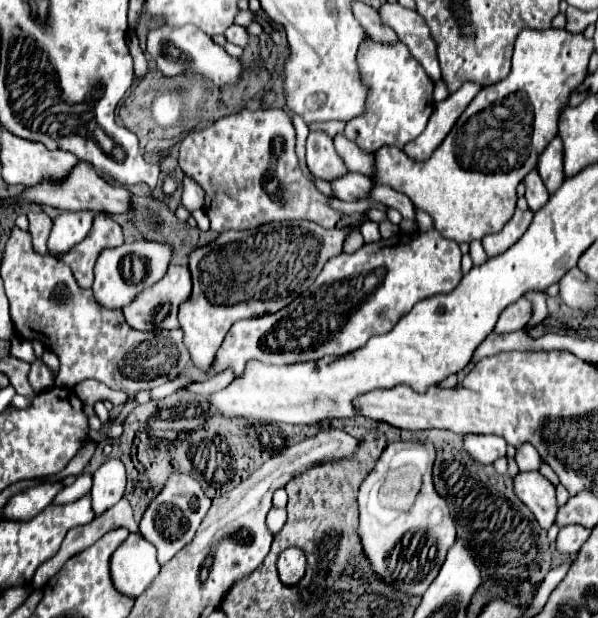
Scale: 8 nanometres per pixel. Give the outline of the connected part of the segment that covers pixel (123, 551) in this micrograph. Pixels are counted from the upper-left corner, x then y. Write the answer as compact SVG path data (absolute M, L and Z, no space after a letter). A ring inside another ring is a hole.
M139 532L129 534L129 538L119 544L111 556L113 586L133 600L153 584L159 576L159 568L155 546L149 544Z

